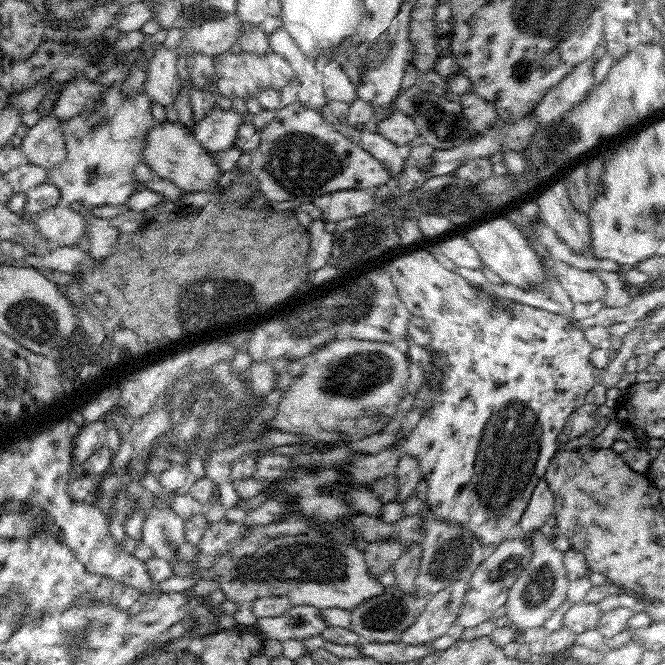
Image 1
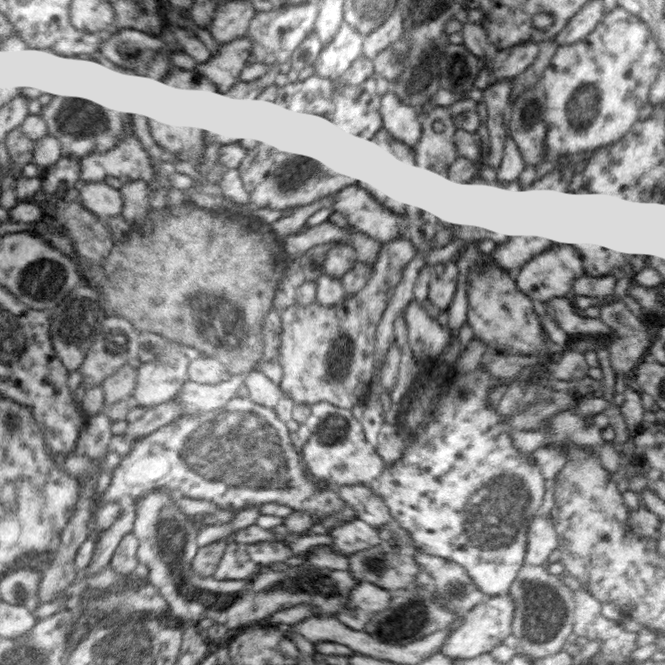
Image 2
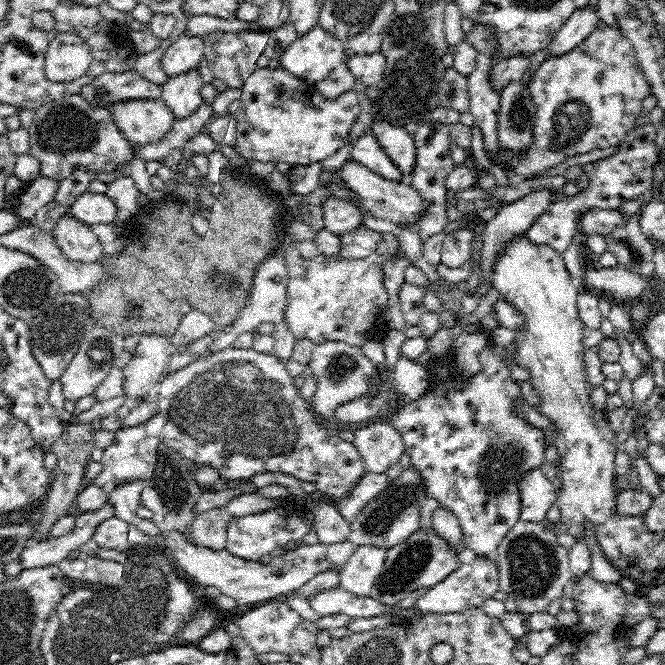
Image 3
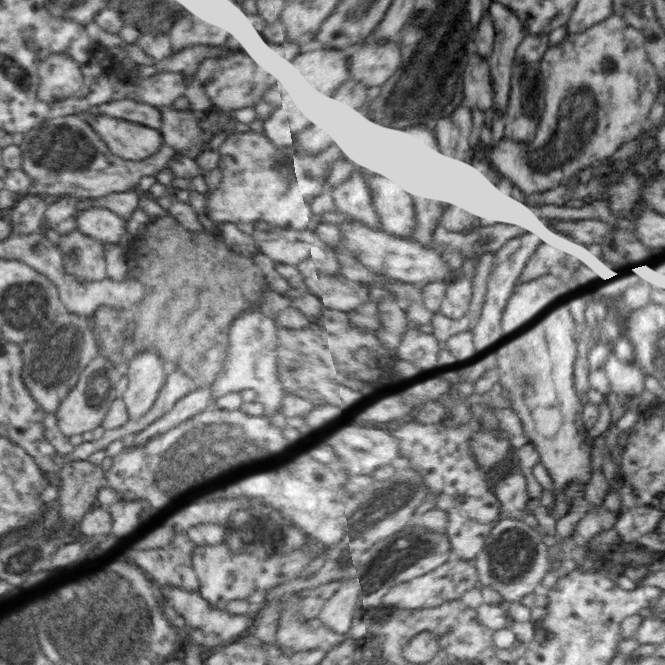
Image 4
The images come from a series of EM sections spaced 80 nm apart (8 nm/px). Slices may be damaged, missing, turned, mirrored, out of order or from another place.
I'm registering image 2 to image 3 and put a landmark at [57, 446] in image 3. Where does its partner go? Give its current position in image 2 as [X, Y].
[71, 445]

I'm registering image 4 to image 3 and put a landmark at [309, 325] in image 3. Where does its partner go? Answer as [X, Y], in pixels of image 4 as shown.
[303, 394]

